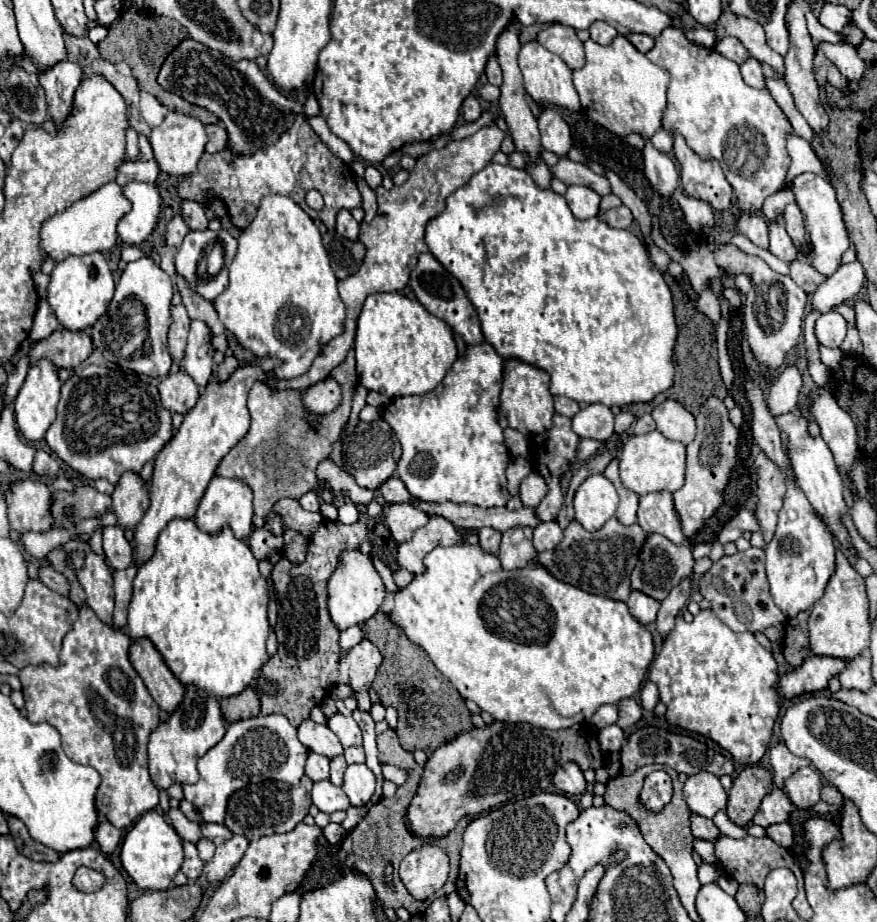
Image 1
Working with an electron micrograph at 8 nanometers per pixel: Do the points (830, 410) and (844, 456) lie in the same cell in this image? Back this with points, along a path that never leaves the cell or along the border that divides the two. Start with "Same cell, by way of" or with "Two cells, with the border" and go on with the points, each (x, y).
Same cell, by way of (837, 434)

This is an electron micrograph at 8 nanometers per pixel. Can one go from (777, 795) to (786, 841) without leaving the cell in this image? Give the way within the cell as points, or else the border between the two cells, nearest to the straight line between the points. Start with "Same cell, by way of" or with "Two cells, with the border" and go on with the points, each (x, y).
Two cells, with the border (766, 828), (770, 827), (770, 825), (775, 825), (778, 823), (788, 821)

